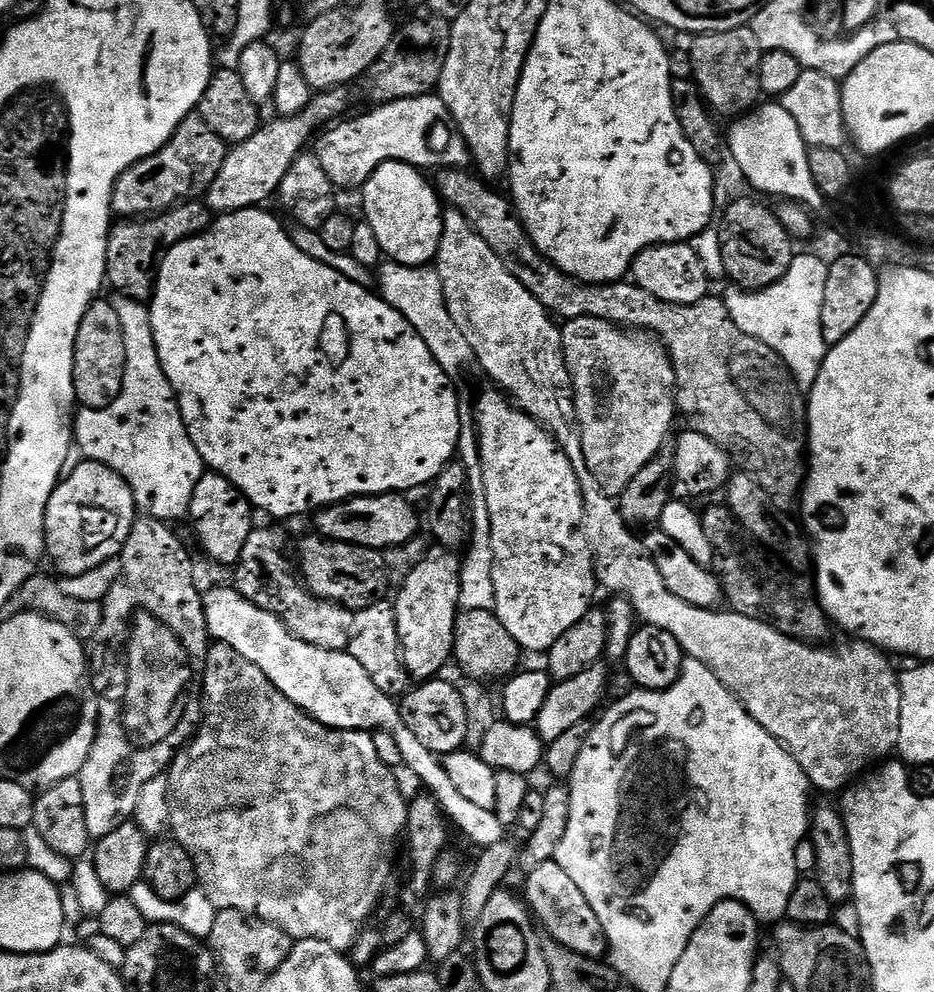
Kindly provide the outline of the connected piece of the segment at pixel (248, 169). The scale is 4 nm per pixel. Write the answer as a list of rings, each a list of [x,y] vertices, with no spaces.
[[[343,87],[332,88],[329,92],[316,92],[306,110],[293,116],[272,118],[269,124],[268,121],[261,123],[259,130],[246,138],[246,142],[229,147],[226,162],[222,162],[218,178],[210,182],[206,193],[206,203],[213,213],[237,212],[267,205],[267,200],[279,193],[282,178],[286,178],[286,170],[290,170],[297,157],[307,149],[304,147],[308,139],[310,144],[321,126],[331,125],[347,113],[344,111],[348,108],[348,91],[347,87]]]

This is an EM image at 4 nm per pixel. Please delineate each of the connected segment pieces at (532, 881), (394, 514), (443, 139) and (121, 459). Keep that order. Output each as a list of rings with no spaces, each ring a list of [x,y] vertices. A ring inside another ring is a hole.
[[[556,859],[542,862],[542,866],[527,869],[524,880],[523,899],[526,901],[539,927],[553,940],[557,940],[566,950],[574,950],[574,954],[582,954],[586,958],[601,959],[607,953],[608,939],[602,930],[602,922],[598,922],[598,914],[594,914],[594,906],[586,902],[582,890],[566,875],[566,870],[558,866]]]
[[[383,492],[377,496],[352,496],[337,504],[321,508],[315,513],[315,535],[334,542],[350,542],[354,546],[387,550],[413,540],[421,531],[422,516],[416,513],[407,495]]]
[[[429,94],[392,100],[389,104],[369,107],[369,112],[353,120],[341,119],[319,133],[314,154],[320,159],[326,178],[338,190],[363,189],[374,170],[386,162],[402,162],[421,170],[446,168],[467,169],[470,164],[468,147],[439,95]],[[324,132],[324,133],[323,133]],[[320,140],[320,141],[319,141]]]
[[[119,294],[113,295],[111,301],[126,342],[122,390],[110,406],[81,407],[75,413],[74,444],[83,459],[110,466],[128,483],[143,515],[165,522],[183,521],[194,498],[194,486],[204,476],[206,465],[194,442],[190,442],[176,395],[162,370],[162,362],[158,362],[148,304]]]

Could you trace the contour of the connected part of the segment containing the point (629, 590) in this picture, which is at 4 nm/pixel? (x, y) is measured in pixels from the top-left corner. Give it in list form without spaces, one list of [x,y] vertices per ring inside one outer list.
[[[448,210],[444,213],[442,242],[438,246],[434,267],[442,278],[442,290],[450,318],[458,322],[458,330],[462,330],[466,342],[470,342],[476,355],[476,364],[484,367],[485,374],[496,383],[493,385],[497,389],[507,393],[524,413],[533,416],[543,428],[547,428],[566,458],[570,458],[582,490],[584,531],[588,534],[592,549],[597,585],[601,589],[609,588],[609,593],[625,596],[634,606],[637,617],[647,627],[674,634],[685,657],[705,664],[740,699],[754,722],[758,722],[758,726],[765,728],[779,744],[784,745],[808,775],[808,783],[813,789],[843,793],[857,777],[891,757],[888,755],[896,752],[898,726],[902,718],[900,677],[897,669],[892,669],[888,661],[891,659],[881,649],[863,642],[844,644],[841,648],[813,646],[790,638],[761,620],[746,618],[731,610],[720,612],[699,608],[690,602],[682,602],[678,594],[670,594],[670,590],[666,590],[666,582],[662,582],[662,574],[658,574],[658,566],[654,566],[654,558],[644,549],[643,539],[632,533],[635,531],[622,518],[619,503],[608,496],[602,486],[598,486],[594,474],[590,474],[586,466],[580,426],[576,423],[572,379],[564,357],[561,325],[542,306],[542,302],[538,302],[538,298],[534,298],[534,294],[530,294],[530,290],[526,290],[526,286],[522,286],[522,282],[518,282],[518,278],[506,270],[502,258],[498,258],[498,254],[486,246],[484,239],[458,211]]]

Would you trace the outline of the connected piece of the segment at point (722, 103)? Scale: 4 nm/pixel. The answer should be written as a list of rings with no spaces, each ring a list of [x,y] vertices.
[[[745,26],[725,32],[706,32],[695,37],[692,44],[691,79],[700,87],[704,102],[713,113],[721,112],[729,118],[739,118],[761,103],[758,65],[764,57],[758,38],[751,27]]]

